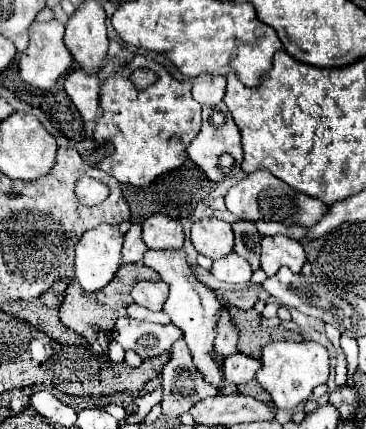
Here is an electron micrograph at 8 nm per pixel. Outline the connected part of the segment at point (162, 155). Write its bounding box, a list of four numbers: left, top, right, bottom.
[93,55,201,187]

